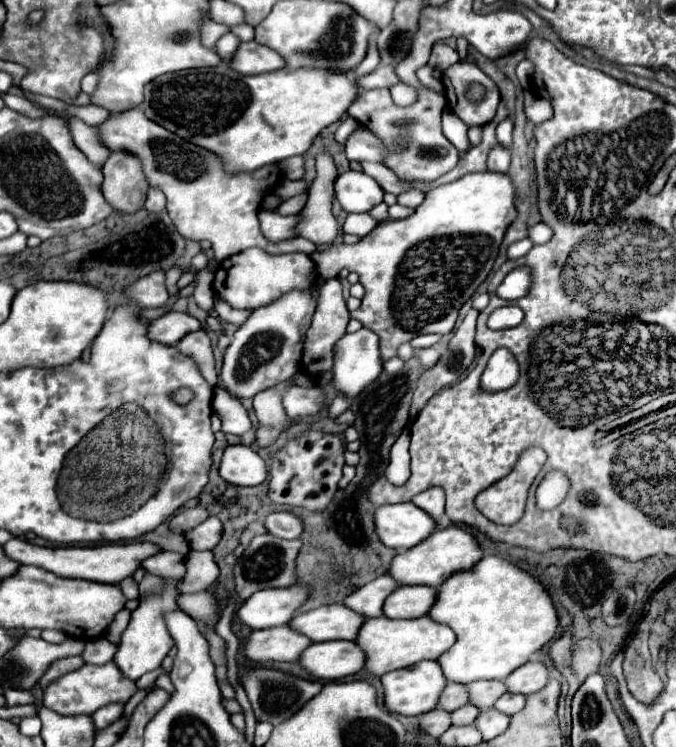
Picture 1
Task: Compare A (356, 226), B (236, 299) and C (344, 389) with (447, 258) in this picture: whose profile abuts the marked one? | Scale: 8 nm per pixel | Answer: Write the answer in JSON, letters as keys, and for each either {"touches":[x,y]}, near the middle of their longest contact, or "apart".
{"A":{"touches":[371,231]},"B":{"touches":[314,264]},"C":{"touches":[378,340]}}

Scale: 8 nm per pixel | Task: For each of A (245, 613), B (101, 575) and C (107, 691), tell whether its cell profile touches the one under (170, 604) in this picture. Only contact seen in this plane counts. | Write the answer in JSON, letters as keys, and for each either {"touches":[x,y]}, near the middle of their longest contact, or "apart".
{"A":"apart","B":"apart","C":{"touches":[123,672]}}

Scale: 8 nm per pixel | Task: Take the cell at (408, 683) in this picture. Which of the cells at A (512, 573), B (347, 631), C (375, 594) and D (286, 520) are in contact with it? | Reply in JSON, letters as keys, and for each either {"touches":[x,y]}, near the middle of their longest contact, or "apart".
{"A":{"touches":[441,670]},"B":"apart","C":"apart","D":"apart"}

